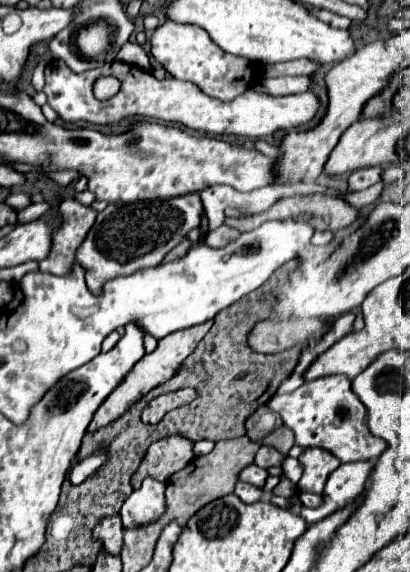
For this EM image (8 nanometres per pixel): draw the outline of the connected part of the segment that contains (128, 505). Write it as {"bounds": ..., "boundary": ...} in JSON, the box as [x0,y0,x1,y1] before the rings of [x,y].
{"bounds":[121,477,166,529],"boundary":[[[147,477],[139,491],[135,491],[121,509],[121,521],[125,529],[135,529],[145,523],[155,523],[165,515],[166,484]]]}

